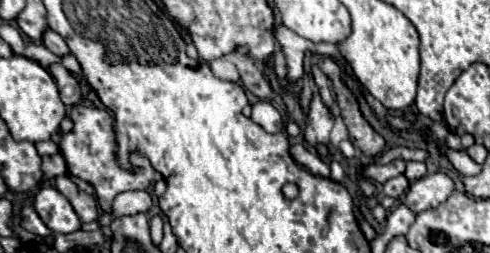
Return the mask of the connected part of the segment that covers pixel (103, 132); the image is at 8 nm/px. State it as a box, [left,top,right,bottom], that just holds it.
[60,105,160,211]

